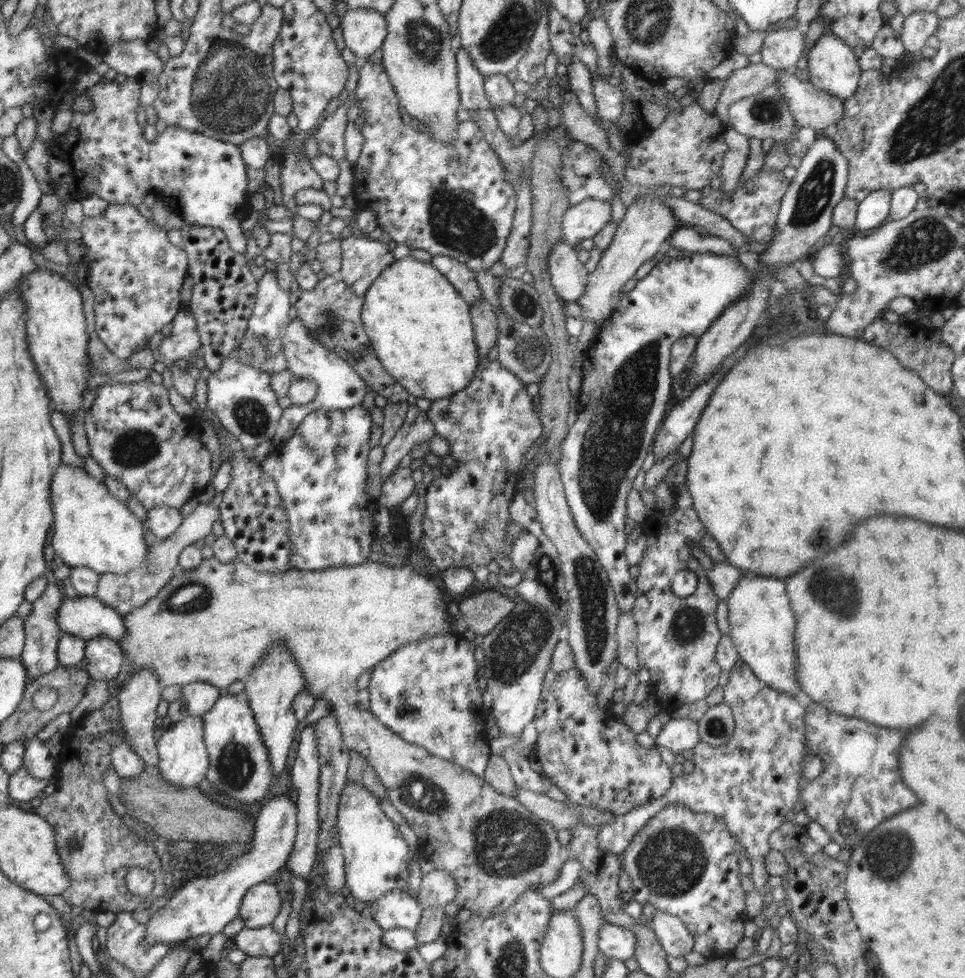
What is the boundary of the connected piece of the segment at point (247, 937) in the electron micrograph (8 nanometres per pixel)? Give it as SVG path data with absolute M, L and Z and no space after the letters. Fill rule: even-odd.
M272 925L240 930L231 940L231 945L244 951L249 957L273 958L282 950L282 937Z

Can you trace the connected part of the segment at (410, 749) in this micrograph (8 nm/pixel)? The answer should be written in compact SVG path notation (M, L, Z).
M215 557L204 558L204 562L190 572L182 572L178 578L173 578L170 583L158 592L156 598L148 599L146 606L132 610L130 614L124 615L124 625L126 625L126 634L117 642L123 650L126 657L130 657L133 666L133 674L141 668L153 668L153 671L160 678L160 687L174 686L174 684L184 687L194 682L210 683L212 687L218 689L226 689L236 681L244 681L246 676L253 671L253 668L259 663L263 656L267 655L269 648L283 640L285 646L289 648L291 655L295 658L298 666L301 668L304 677L306 677L306 691L316 700L325 700L332 708L332 712L337 716L339 729L343 736L344 744L348 745L349 750L359 752L371 764L378 778L386 789L387 795L390 797L392 806L406 818L406 824L418 836L417 850L420 851L425 859L430 860L435 869L447 872L455 880L456 894L447 905L444 906L443 922L451 922L459 910L470 910L472 916L490 917L494 915L502 915L522 896L527 888L537 886L537 884L550 884L560 874L563 865L560 857L560 843L558 842L556 831L554 828L541 820L533 812L530 812L524 805L520 804L513 796L500 794L489 782L486 782L482 776L478 776L466 768L457 765L430 754L425 748L415 745L414 743L402 740L396 733L393 733L387 726L384 726L369 710L363 711L356 704L356 696L359 690L357 689L357 680L360 674L367 672L374 666L378 665L381 660L389 657L399 646L404 646L407 642L419 641L423 638L441 635L456 635L450 629L450 613L448 613L448 599L446 598L438 580L432 580L426 576L422 576L419 572L414 571L407 563L398 563L392 561L388 564L381 564L369 561L364 565L345 566L340 568L330 568L324 570L290 570L286 574L262 574L256 572L241 562L238 558L228 562L218 561Z

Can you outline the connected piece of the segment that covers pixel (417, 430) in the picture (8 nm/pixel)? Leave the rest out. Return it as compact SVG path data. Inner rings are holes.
M414 404L409 405L402 426L384 447L385 453L380 465L382 478L392 473L404 456L420 442L432 440L435 436L434 425L428 420L427 414L420 411Z

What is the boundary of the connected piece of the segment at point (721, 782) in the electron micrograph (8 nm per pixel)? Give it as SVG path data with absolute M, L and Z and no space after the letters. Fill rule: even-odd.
M741 663L730 670L730 678L725 690L724 702L731 708L735 729L733 735L722 746L710 746L700 741L694 748L692 762L694 770L690 775L684 775L678 769L671 781L670 788L656 800L639 804L626 814L616 814L614 821L599 827L599 843L603 852L620 856L632 842L634 835L668 805L668 803L682 803L694 812L709 812L714 817L724 819L727 829L743 846L750 864L752 864L751 879L756 891L767 883L770 875L766 871L764 858L772 849L768 839L770 835L782 827L792 816L792 808L799 801L801 793L801 768L805 754L805 708L791 697L791 694L770 688L763 684L746 665Z

